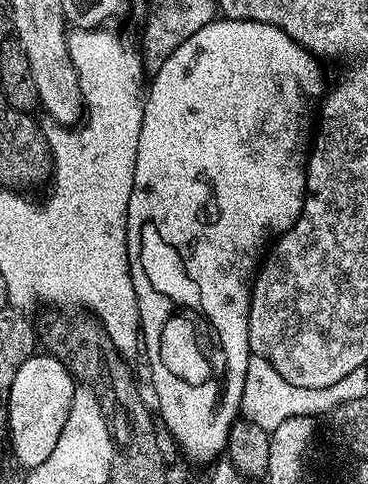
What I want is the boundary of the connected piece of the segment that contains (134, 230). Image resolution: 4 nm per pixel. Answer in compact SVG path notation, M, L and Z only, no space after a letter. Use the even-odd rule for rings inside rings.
M216 18L201 26L201 30L193 34L193 38L181 42L181 46L177 46L177 50L173 50L173 54L165 58L165 66L161 66L161 70L150 77L149 87L145 92L141 138L137 142L137 166L133 170L133 194L129 194L127 211L127 263L131 265L131 281L139 303L141 344L151 363L149 384L155 389L159 403L158 419L164 429L167 427L171 431L172 438L183 447L184 452L195 460L214 461L214 456L226 449L231 425L240 415L239 403L243 397L245 370L253 355L249 346L247 321L251 305L251 285L264 255L267 235L270 232L288 232L303 216L309 155L308 145L303 145L303 139L307 136L307 92L316 98L322 97L325 92L323 72L319 69L318 62L320 63L302 44L298 44L277 26L252 20Z

